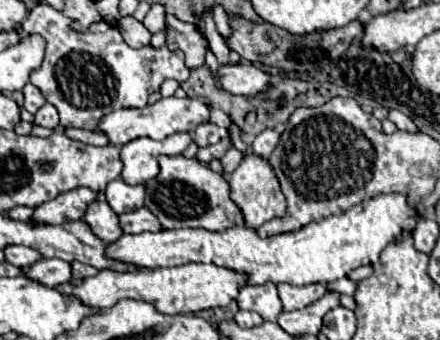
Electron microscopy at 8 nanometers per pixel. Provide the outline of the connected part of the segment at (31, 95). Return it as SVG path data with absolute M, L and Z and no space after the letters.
M25 84L23 94L25 94L25 104L23 104L23 106L25 106L31 114L35 114L35 112L45 104L45 98L43 98L41 90L39 90L37 86L33 86L33 84Z

